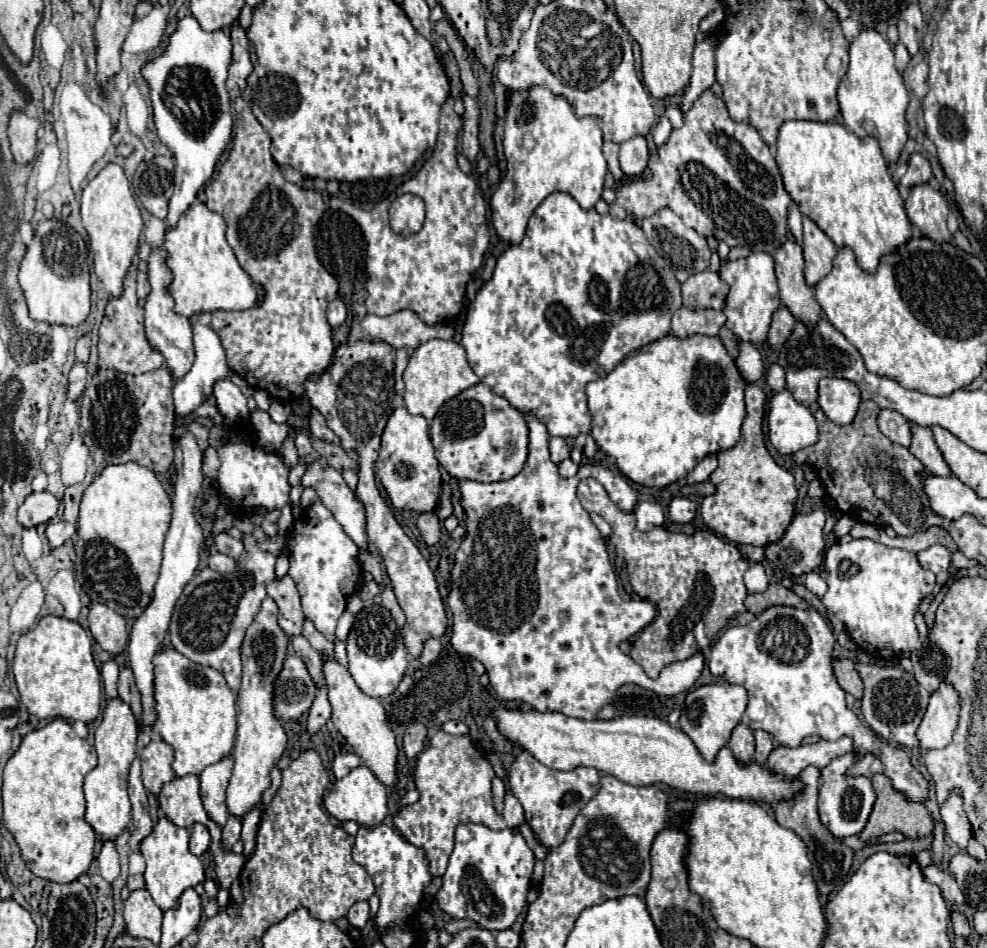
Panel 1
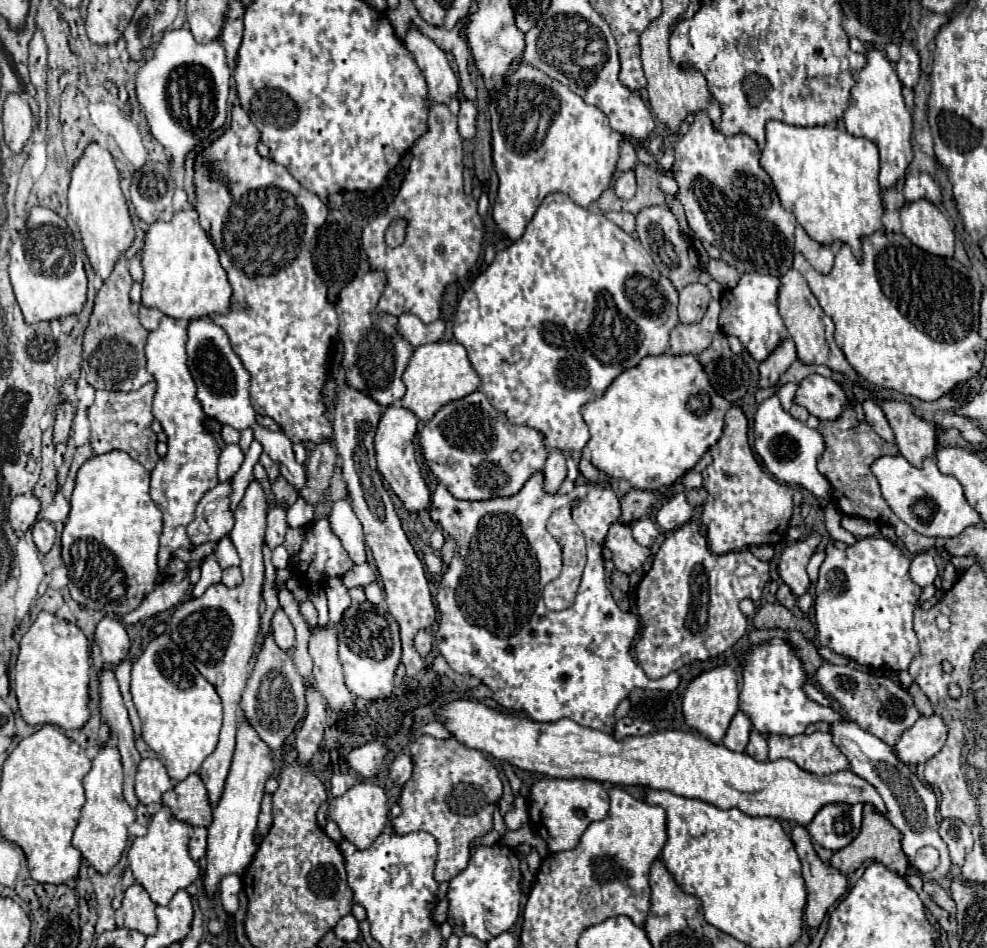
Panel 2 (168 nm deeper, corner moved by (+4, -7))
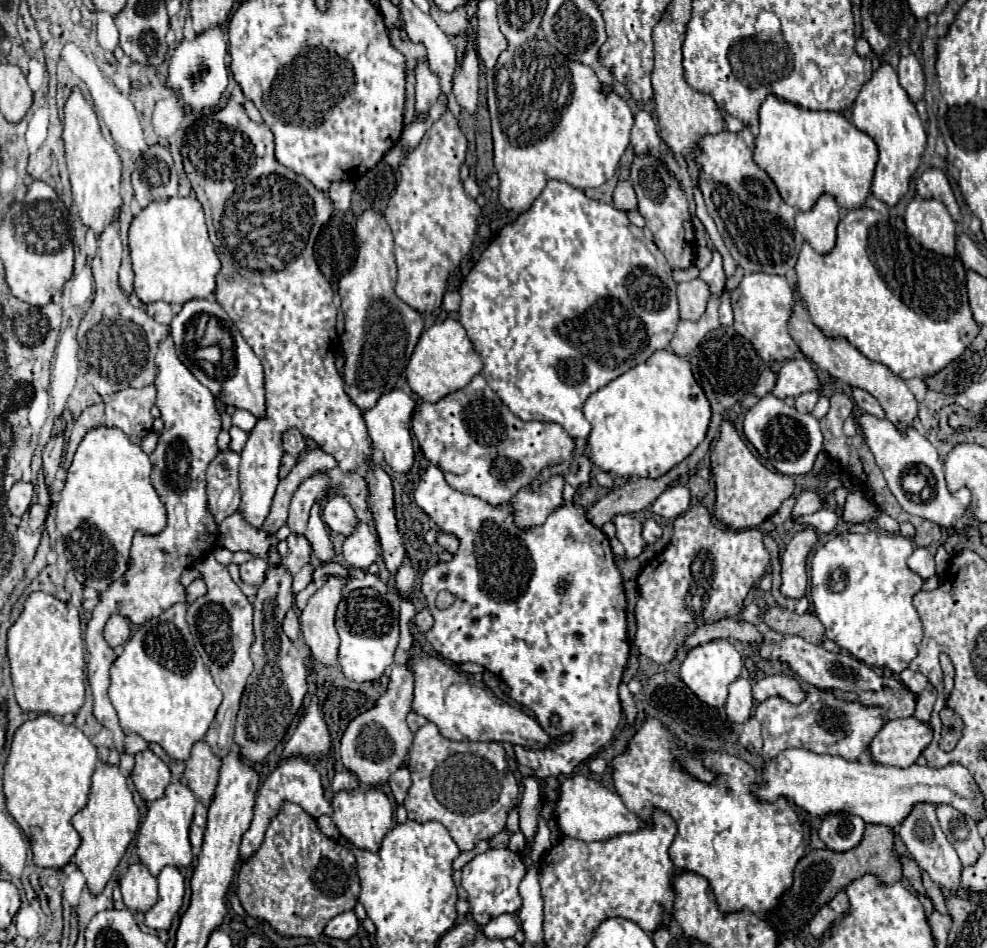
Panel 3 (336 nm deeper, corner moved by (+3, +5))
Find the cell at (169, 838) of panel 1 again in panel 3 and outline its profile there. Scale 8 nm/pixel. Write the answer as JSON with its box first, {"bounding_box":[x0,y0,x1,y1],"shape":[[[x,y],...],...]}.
{"bounding_box":[136,780,198,876],"shape":[[[178,780],[166,788],[166,792],[160,800],[150,802],[148,816],[138,830],[136,850],[138,850],[140,862],[146,864],[146,868],[150,870],[152,876],[158,876],[164,866],[174,866],[174,868],[192,866],[194,856],[192,856],[192,846],[188,840],[188,830],[190,830],[190,822],[192,822],[196,804],[198,804],[196,796]]]}

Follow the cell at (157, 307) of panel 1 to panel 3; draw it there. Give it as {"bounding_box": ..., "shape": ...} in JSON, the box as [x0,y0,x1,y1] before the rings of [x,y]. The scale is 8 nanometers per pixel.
{"bounding_box":[86,338,222,774],"shape":[[[164,338],[160,342],[156,358],[156,378],[154,386],[158,390],[156,406],[162,412],[164,432],[158,438],[154,452],[150,454],[152,460],[152,484],[168,510],[168,526],[158,536],[142,536],[136,534],[132,550],[130,550],[130,564],[124,578],[110,584],[106,592],[100,594],[100,604],[92,612],[92,620],[88,622],[86,630],[86,648],[90,652],[88,660],[88,684],[94,696],[94,716],[96,720],[112,732],[114,748],[120,754],[120,768],[130,774],[134,768],[134,754],[128,754],[124,748],[126,732],[120,728],[118,714],[108,698],[110,686],[110,668],[112,662],[118,658],[102,636],[102,628],[110,614],[126,616],[134,624],[146,624],[154,616],[160,616],[170,606],[186,600],[186,590],[180,586],[178,578],[184,568],[194,564],[198,556],[210,554],[218,540],[218,528],[212,516],[206,510],[206,468],[210,466],[212,458],[218,454],[216,438],[222,430],[220,414],[216,410],[216,400],[212,392],[200,384],[194,374],[180,362],[176,348],[172,346],[172,338]]]}

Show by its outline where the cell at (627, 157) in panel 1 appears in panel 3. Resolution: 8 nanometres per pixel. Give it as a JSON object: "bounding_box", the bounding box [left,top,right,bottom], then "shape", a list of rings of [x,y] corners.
{"bounding_box":[614,180,636,210],"shape":[[[630,180],[618,182],[614,190],[614,206],[620,210],[634,210],[636,208],[636,194]]]}

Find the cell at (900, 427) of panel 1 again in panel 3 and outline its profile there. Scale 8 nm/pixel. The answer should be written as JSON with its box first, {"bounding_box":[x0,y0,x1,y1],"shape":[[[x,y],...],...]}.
{"bounding_box":[852,388,884,418],"shape":[[[854,388],[854,390],[852,390],[852,398],[854,398],[856,406],[858,406],[862,412],[872,414],[872,416],[876,416],[876,418],[884,418],[882,406],[878,404],[878,400],[876,400],[870,392],[866,392],[866,390],[862,390],[862,388]]]}

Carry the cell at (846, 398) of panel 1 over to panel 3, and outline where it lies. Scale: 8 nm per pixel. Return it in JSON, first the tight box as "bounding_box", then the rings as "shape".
{"bounding_box":[772,358,822,398],"shape":[[[794,358],[788,360],[778,372],[778,380],[772,394],[776,398],[788,398],[788,396],[798,398],[804,392],[820,392],[820,390],[822,390],[822,382],[812,362],[806,358]]]}

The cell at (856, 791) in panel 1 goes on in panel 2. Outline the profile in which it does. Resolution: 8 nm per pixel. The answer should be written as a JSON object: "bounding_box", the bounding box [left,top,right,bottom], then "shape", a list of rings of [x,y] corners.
{"bounding_box":[807,804,863,852],"shape":[[[831,804],[819,810],[807,830],[813,842],[831,852],[837,852],[855,840],[861,830],[861,818],[863,806],[859,804]]]}

